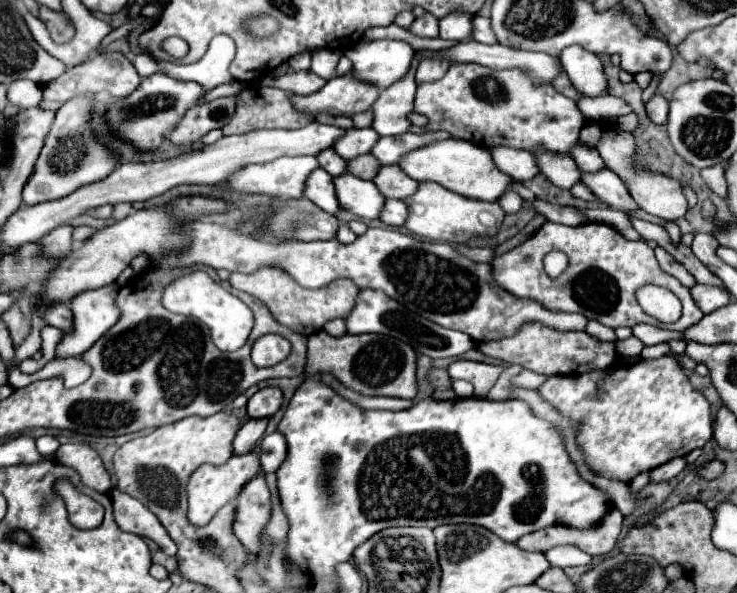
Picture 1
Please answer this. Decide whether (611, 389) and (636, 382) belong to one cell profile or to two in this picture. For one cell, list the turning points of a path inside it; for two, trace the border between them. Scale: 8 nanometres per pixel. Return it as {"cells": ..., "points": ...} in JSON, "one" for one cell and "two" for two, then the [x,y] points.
{"cells":"one","points":[[623,388]]}

